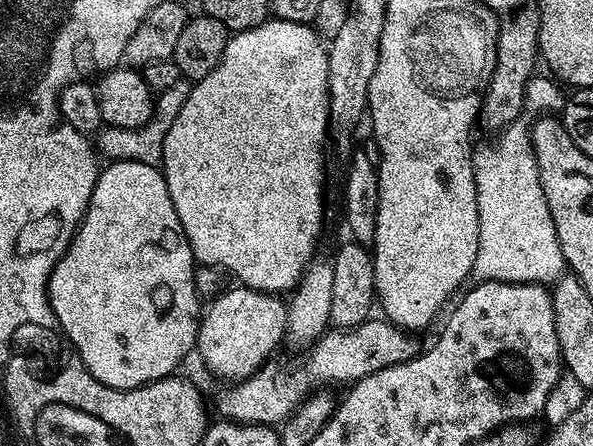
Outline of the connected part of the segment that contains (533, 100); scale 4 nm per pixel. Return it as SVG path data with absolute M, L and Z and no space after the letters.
M532 75L525 87L525 103L524 114L513 121L497 136L498 141L494 145L477 146L474 151L474 178L476 179L476 191L478 192L478 218L480 219L480 243L476 251L476 263L474 264L473 276L483 281L507 281L508 283L528 283L529 285L545 285L547 287L553 286L554 282L559 277L563 276L564 270L567 268L565 259L562 258L560 251L560 243L556 235L556 227L552 223L552 215L548 211L548 203L544 199L544 191L540 185L540 171L538 170L538 163L534 148L531 145L530 129L535 121L541 117L542 114L554 115L561 112L566 102L566 93L560 89L561 84L554 80L551 76L538 77L539 75Z

